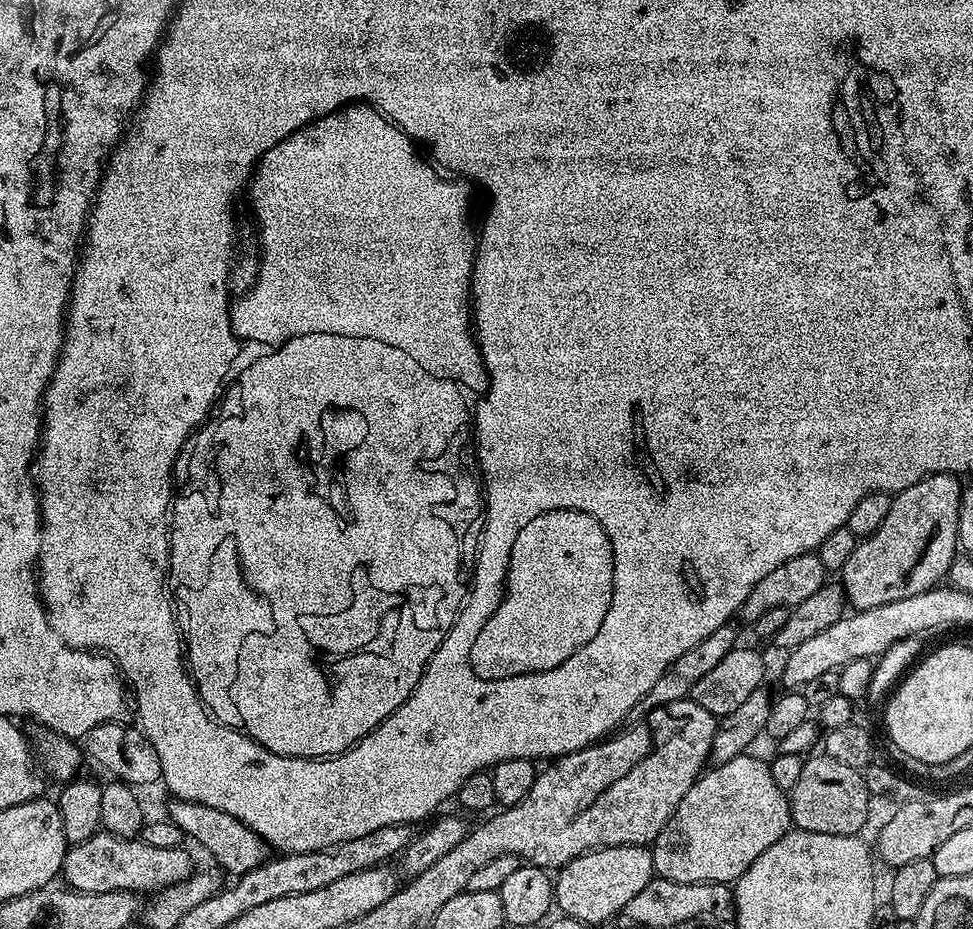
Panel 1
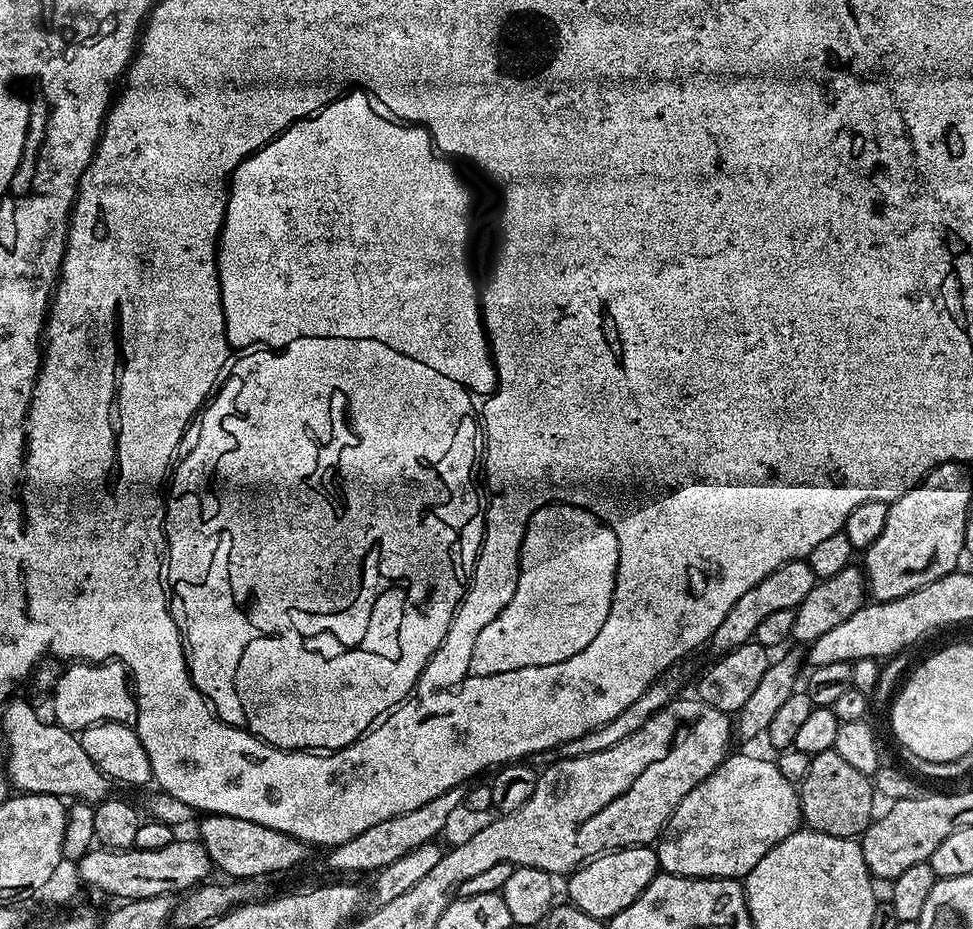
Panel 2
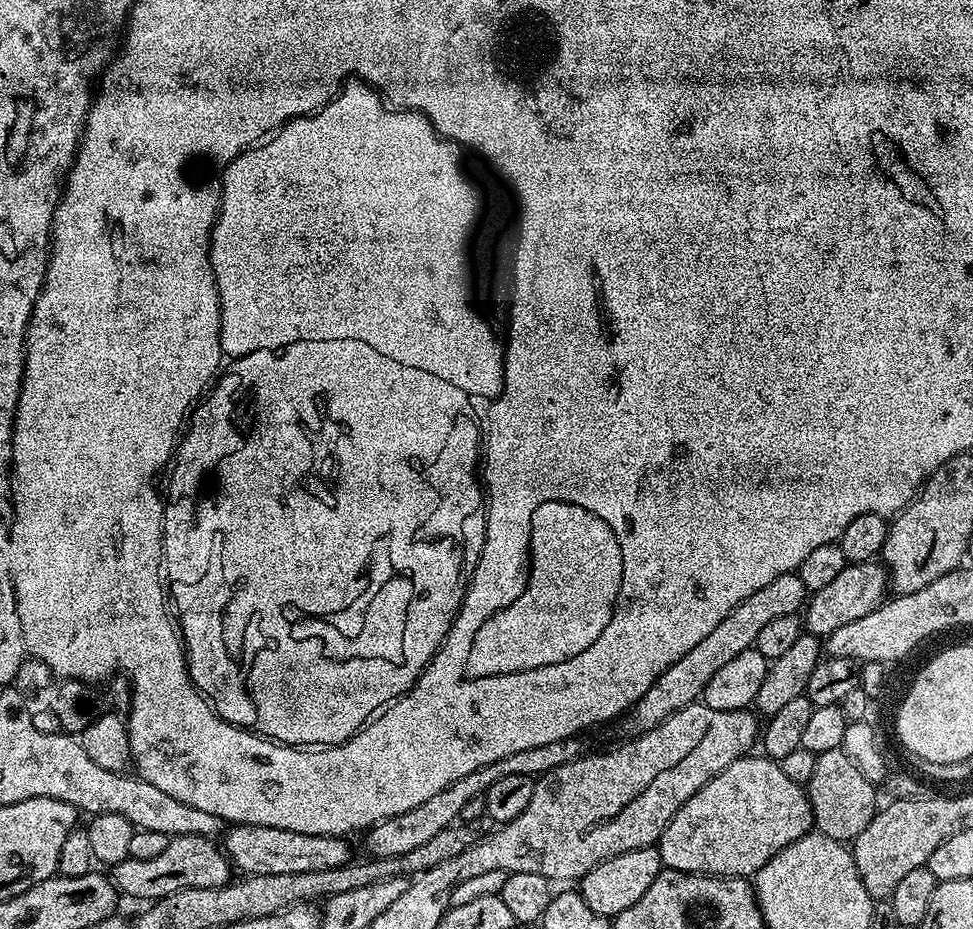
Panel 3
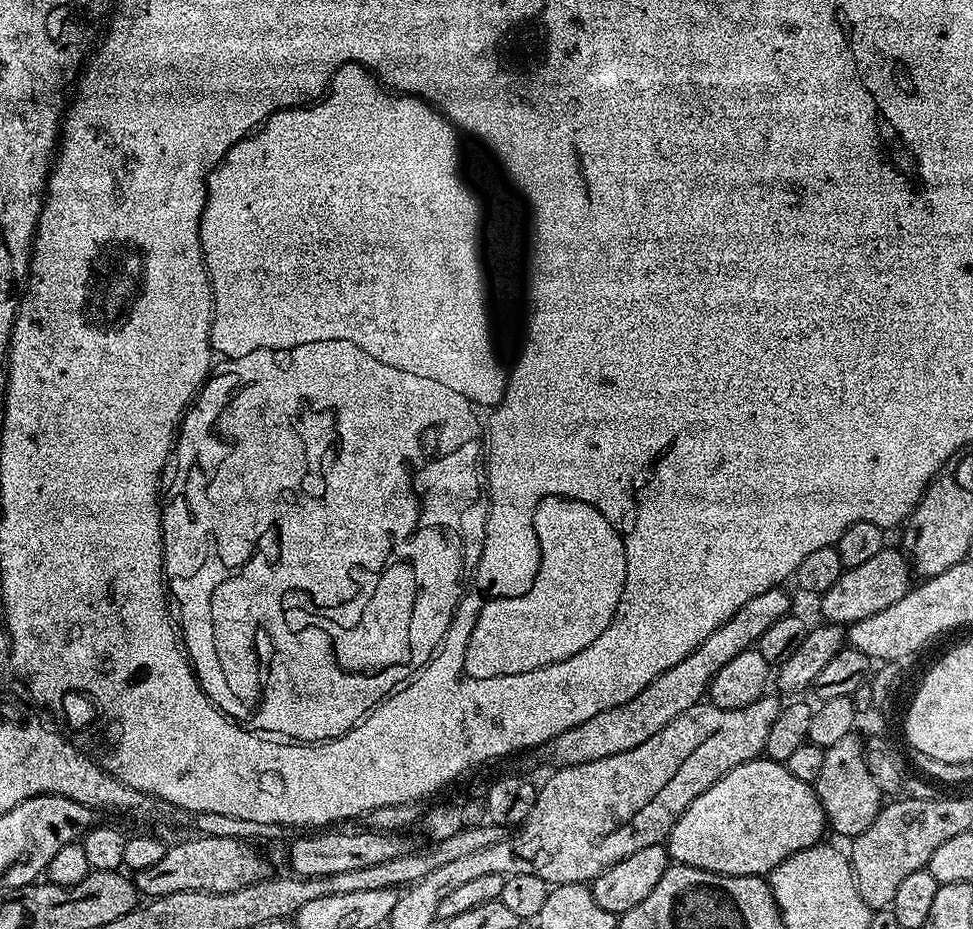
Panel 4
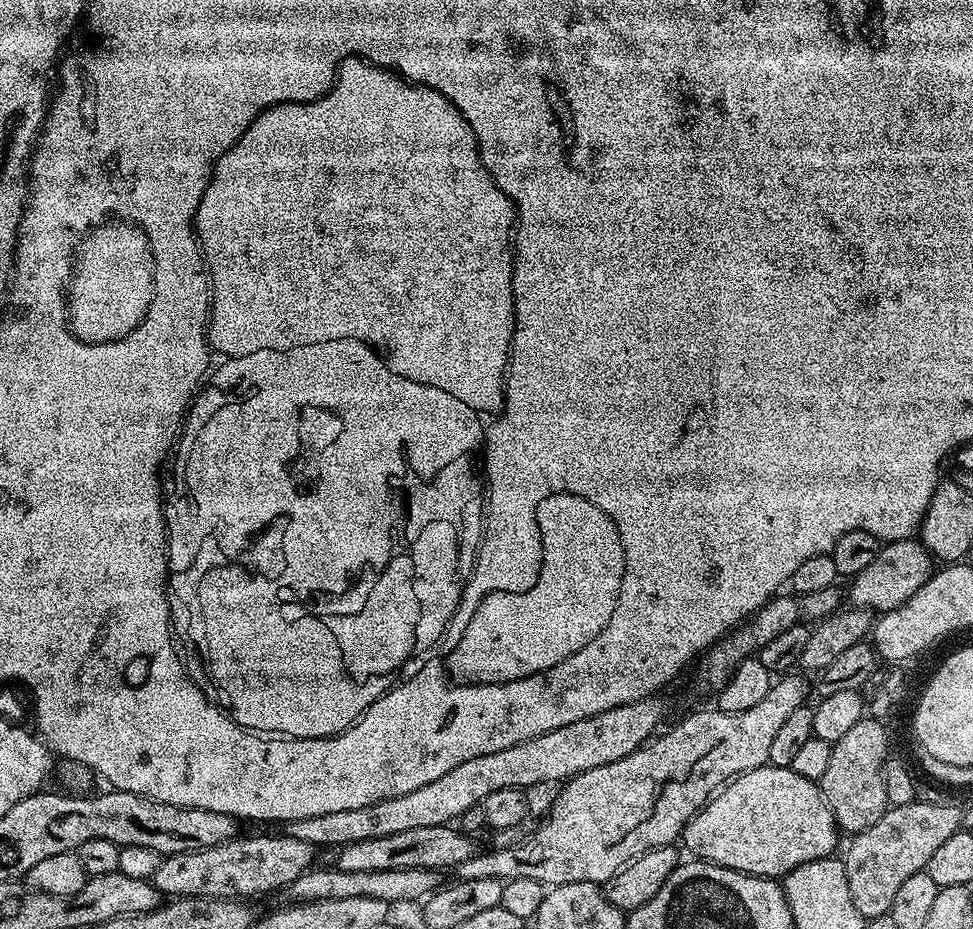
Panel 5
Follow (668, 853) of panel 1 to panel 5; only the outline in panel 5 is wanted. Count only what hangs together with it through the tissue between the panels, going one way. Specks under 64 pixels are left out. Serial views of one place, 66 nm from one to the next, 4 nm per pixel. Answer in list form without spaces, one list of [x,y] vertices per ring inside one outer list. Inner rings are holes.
[[[765,766],[762,768],[755,768],[749,772],[743,772],[741,776],[736,777],[734,780],[728,781],[699,812],[696,816],[684,827],[682,833],[682,844],[685,849],[689,848],[691,855],[698,860],[705,860],[711,864],[717,864],[723,868],[730,870],[738,870],[745,872],[751,876],[767,876],[769,878],[783,878],[788,873],[793,872],[798,866],[802,866],[806,862],[814,862],[821,860],[827,856],[832,856],[836,848],[836,836],[838,837],[838,829],[836,827],[836,819],[830,810],[830,806],[824,800],[824,795],[820,792],[820,786],[817,781],[807,780],[802,778],[802,774],[793,772],[791,768],[774,768]]]

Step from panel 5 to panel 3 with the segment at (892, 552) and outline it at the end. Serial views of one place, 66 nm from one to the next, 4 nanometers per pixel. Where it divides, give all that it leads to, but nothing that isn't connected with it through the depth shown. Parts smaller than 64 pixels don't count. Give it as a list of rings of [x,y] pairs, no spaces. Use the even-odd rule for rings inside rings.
[[[867,560],[864,564],[850,562],[844,567],[842,574],[838,574],[838,578],[831,580],[823,590],[811,593],[802,612],[807,635],[827,638],[834,634],[834,630],[846,626],[846,622],[866,618],[866,614],[878,610],[878,606],[884,603],[889,592],[888,570],[883,563],[876,560]]]

